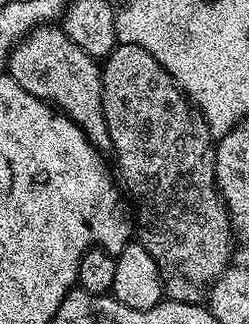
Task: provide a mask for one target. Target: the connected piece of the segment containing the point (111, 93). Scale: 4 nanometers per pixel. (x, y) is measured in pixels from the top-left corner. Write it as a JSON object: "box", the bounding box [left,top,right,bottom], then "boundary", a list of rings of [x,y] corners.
{"box":[101,42,233,303],"boundary":[[[119,42],[115,49],[102,59],[101,69],[103,71],[101,76],[101,108],[105,112],[105,128],[109,128],[110,149],[115,150],[116,163],[114,162],[114,165],[117,167],[118,177],[121,179],[126,193],[128,190],[131,193],[132,200],[135,201],[133,218],[137,223],[137,241],[145,248],[145,252],[149,252],[149,256],[153,256],[153,260],[157,264],[157,272],[161,272],[163,293],[170,301],[202,303],[206,299],[207,291],[217,280],[217,276],[221,276],[221,272],[226,270],[232,261],[231,238],[233,239],[233,231],[227,215],[227,205],[223,203],[223,198],[219,195],[219,189],[215,183],[216,143],[213,141],[212,132],[207,127],[206,120],[197,113],[195,107],[187,101],[186,94],[179,89],[179,85],[169,76],[169,72],[165,72],[162,64],[153,60],[153,56],[149,56],[149,52],[145,52],[145,48],[141,48],[137,44]]]}

